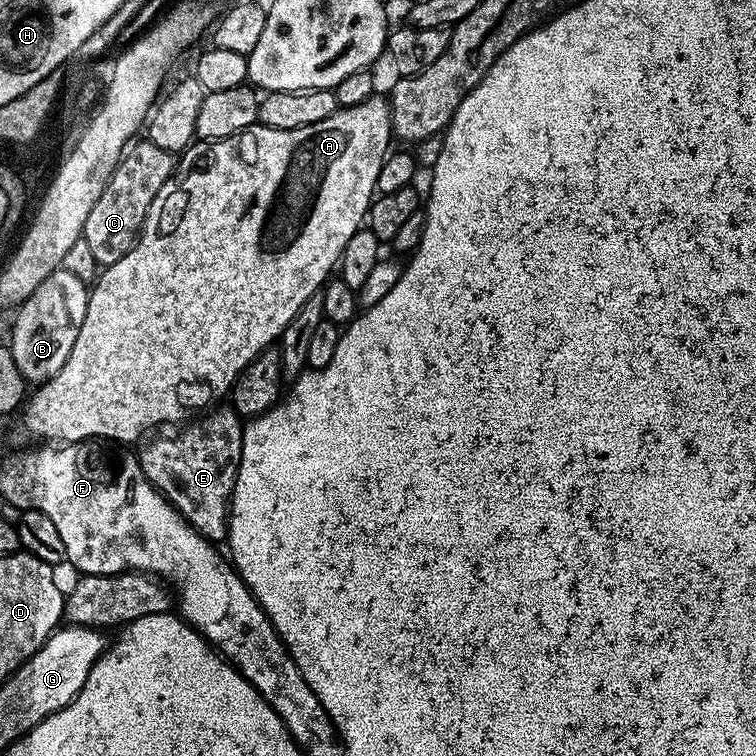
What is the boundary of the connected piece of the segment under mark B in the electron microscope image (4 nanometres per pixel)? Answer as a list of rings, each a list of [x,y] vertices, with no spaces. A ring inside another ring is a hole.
[[[61,266],[15,309],[16,321],[12,324],[10,347],[14,362],[18,362],[18,370],[22,370],[25,380],[43,382],[62,370],[66,358],[70,358],[70,350],[74,350],[78,330],[82,330],[89,291],[85,281]]]

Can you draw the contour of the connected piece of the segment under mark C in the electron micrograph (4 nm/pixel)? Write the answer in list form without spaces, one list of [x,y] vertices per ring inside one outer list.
[[[147,138],[137,139],[125,151],[98,202],[94,202],[86,218],[82,238],[90,245],[96,262],[109,265],[118,262],[118,258],[126,258],[128,251],[140,239],[140,233],[143,232],[144,223],[150,214],[150,206],[154,198],[158,198],[158,190],[162,190],[162,186],[166,186],[166,182],[172,179],[177,163],[177,153],[161,150]]]

